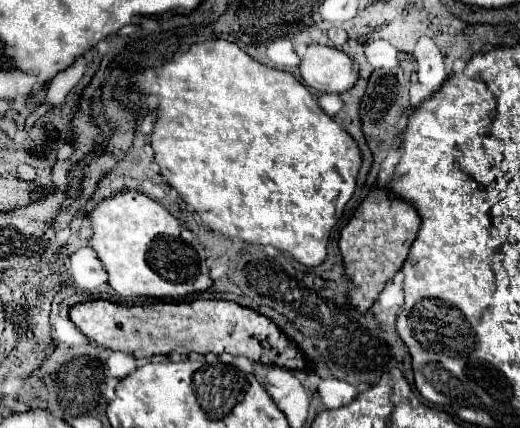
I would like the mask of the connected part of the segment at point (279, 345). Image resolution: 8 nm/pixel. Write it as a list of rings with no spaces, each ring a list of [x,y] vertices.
[[[90,300],[90,302],[80,302],[80,304],[70,306],[70,320],[88,340],[94,340],[108,350],[120,350],[134,358],[148,358],[152,354],[170,354],[170,352],[178,352],[178,354],[228,352],[228,354],[234,354],[234,356],[240,354],[240,356],[246,356],[250,360],[264,362],[264,364],[286,366],[290,370],[312,368],[312,364],[304,360],[304,354],[284,334],[278,334],[278,326],[272,320],[268,320],[266,316],[260,316],[258,312],[250,308],[242,308],[226,300],[196,300],[196,302],[180,302],[180,304],[154,302],[154,304],[144,304],[144,306],[122,306],[110,300]]]

